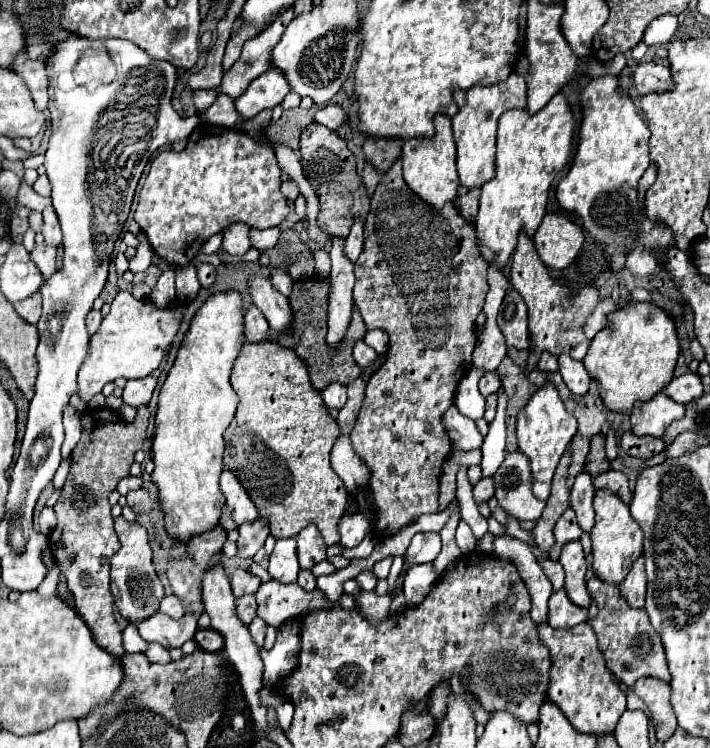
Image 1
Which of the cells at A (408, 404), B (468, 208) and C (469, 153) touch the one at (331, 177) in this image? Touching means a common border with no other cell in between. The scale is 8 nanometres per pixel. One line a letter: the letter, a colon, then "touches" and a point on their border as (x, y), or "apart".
A: touches (369, 208)
B: apart
C: apart

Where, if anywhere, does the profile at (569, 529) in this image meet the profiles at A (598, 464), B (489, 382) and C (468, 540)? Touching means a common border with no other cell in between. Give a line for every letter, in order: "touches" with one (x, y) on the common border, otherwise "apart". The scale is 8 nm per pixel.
A: apart
B: apart
C: apart

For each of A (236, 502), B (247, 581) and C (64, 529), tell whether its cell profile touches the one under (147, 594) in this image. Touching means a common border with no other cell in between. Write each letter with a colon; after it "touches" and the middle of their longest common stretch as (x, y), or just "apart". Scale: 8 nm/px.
A: apart
B: apart
C: touches (110, 565)

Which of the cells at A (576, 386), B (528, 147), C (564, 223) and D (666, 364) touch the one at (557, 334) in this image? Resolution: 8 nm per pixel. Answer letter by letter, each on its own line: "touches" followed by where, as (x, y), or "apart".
A: touches (571, 356)
B: touches (518, 237)
C: touches (539, 256)
D: touches (587, 351)

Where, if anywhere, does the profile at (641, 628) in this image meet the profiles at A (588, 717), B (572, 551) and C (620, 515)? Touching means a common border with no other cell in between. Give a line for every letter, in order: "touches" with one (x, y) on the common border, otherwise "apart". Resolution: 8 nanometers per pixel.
A: touches (601, 650)
B: touches (588, 590)
C: touches (606, 581)

